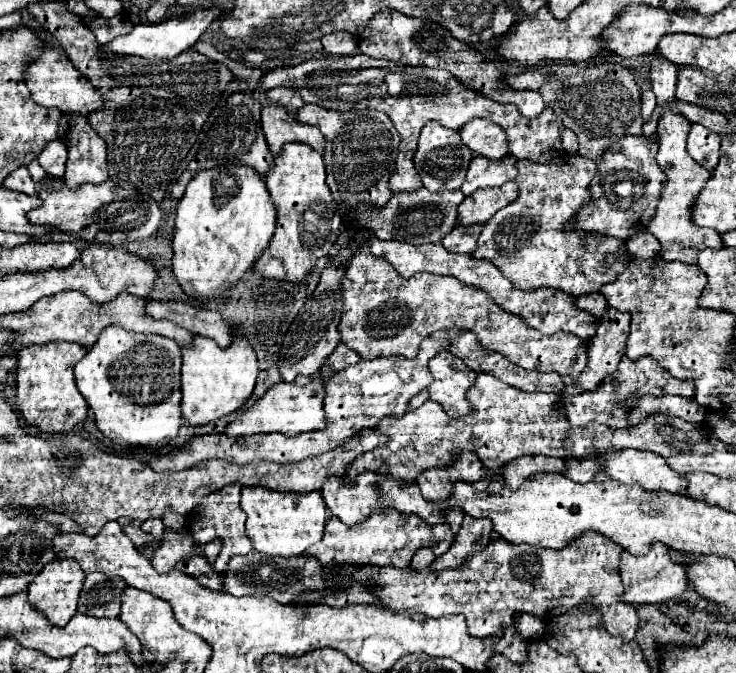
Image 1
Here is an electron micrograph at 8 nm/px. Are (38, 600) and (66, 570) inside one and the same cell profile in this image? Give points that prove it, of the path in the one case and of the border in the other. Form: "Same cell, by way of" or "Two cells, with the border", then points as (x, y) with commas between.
Same cell, by way of (45, 589), (52, 582)

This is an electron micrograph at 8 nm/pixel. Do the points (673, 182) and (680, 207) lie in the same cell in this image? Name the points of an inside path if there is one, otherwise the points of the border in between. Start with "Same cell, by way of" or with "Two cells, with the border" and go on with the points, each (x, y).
Same cell, by way of (681, 194)

